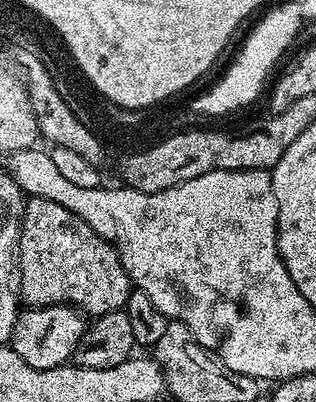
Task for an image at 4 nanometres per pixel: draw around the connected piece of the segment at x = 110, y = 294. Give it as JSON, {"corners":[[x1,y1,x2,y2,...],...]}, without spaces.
{"corners":[[31,197,25,202,18,248,18,295,28,307,62,303,95,317,124,309,133,290,116,248,94,233,82,217,46,201,46,197]]}

